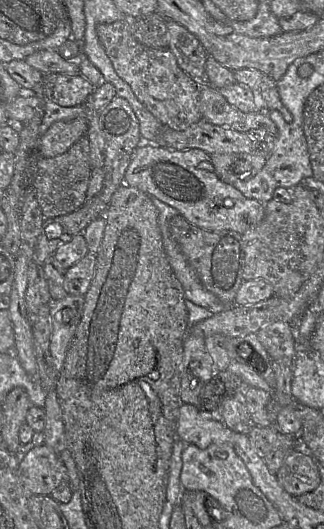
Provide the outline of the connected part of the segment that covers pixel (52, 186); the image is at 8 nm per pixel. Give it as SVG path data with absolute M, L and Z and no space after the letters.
M87 135L82 136L67 152L61 155L42 156L35 179L35 195L45 219L69 214L85 204L92 168L90 142Z

